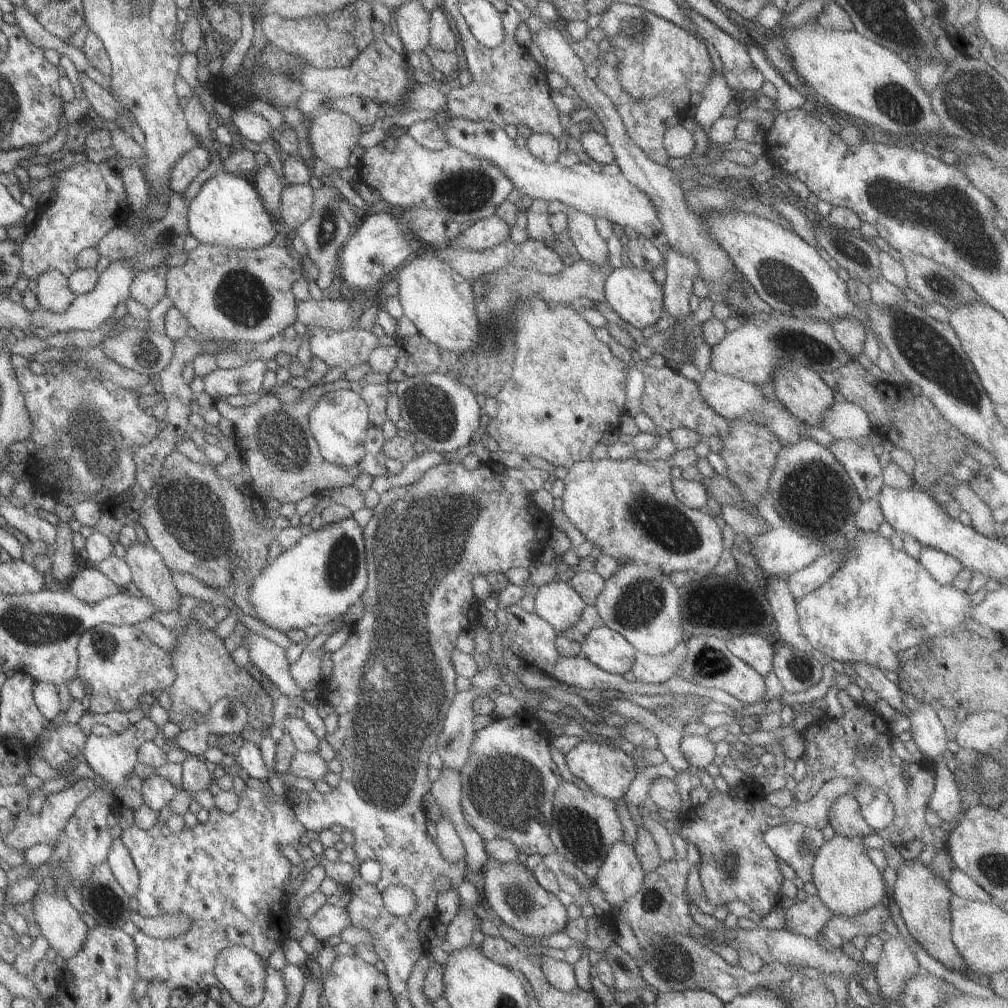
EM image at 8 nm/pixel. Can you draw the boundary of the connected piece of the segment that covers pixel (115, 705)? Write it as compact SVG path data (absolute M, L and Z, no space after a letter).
M95 625L81 634L76 651L76 676L89 686L87 710L91 713L127 712L140 704L146 692L162 691L175 678L168 652L152 643L135 625Z

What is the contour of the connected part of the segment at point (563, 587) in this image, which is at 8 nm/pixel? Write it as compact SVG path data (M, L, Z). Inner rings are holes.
M553 580L537 589L533 613L561 633L579 620L585 606L567 581Z

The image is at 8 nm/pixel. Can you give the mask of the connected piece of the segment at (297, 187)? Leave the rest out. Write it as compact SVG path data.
M309 183L286 185L279 197L279 216L282 229L289 233L295 231L312 211L313 189Z

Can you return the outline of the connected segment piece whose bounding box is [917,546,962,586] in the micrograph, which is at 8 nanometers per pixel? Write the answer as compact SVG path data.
M922 546L917 562L935 582L944 586L951 584L951 580L962 570L955 558L929 546Z

